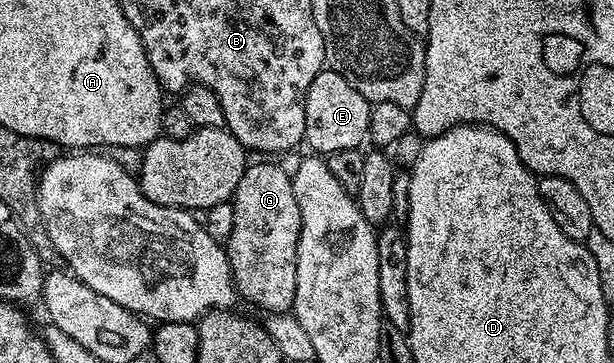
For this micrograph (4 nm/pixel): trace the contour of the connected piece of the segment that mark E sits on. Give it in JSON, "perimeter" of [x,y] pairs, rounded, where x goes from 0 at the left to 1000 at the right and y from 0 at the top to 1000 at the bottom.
{"perimeter":[[[528,190],[510,212],[503,256],[497,256],[497,366],[498,402],[507,402],[515,430],[531,433],[555,421],[555,410],[585,410],[593,399],[591,380],[604,358],[604,309],[607,289],[555,201]]]}

